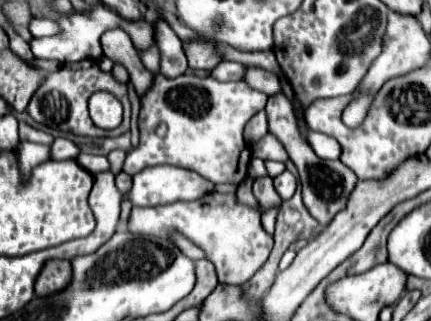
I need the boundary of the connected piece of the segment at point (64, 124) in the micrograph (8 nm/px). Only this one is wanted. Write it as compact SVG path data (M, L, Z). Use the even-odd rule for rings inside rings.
M94 60L70 62L70 64L64 64L60 70L46 76L44 84L38 88L38 94L34 94L34 98L28 104L28 114L40 124L46 124L46 126L62 130L62 132L72 132L72 134L78 134L78 136L90 136L90 138L120 136L120 134L130 130L128 88L126 88L126 84L118 82L110 72L102 72L98 62L94 62ZM98 90L108 90L108 92L112 92L114 96L118 96L122 100L122 104L124 104L124 120L122 120L120 128L116 128L116 130L100 130L98 126L92 124L92 120L88 116L88 98L90 98L90 94L94 94Z

